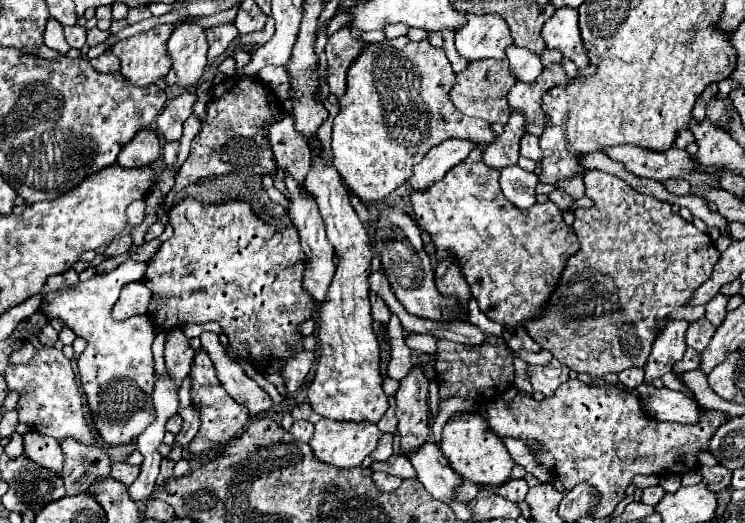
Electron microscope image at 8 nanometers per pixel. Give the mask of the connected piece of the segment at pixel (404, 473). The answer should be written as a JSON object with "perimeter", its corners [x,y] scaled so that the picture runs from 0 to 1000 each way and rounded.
{"perimeter":[[[526,870],[521,881],[505,881],[497,889],[499,901],[515,901],[523,908],[534,908],[540,916],[553,916],[556,912],[556,893],[548,885],[545,870]]]}

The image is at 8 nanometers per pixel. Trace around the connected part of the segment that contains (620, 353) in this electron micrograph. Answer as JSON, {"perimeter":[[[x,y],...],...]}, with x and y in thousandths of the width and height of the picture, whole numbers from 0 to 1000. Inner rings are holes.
{"perimeter":[[[787,327],[784,350],[787,373],[797,384],[797,396],[770,403],[773,423],[768,438],[776,449],[779,476],[762,491],[728,598],[706,614],[703,625],[728,667],[736,667],[760,702],[776,713],[787,709],[811,721],[821,709],[832,713],[838,706],[867,698],[883,633],[891,629],[905,591],[926,583],[923,572],[929,572],[934,553],[953,533],[958,507],[966,499],[966,480],[956,468],[956,457],[948,446],[932,434],[929,423],[905,407],[899,388],[862,373],[835,342],[808,327]],[[795,652],[805,656],[803,675],[795,671]]]}

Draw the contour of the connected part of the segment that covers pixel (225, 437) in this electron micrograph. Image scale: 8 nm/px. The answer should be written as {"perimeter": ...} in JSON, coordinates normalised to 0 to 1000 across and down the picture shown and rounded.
{"perimeter":[[[266,667],[263,679],[260,679],[260,690],[258,690],[258,706],[255,706],[255,717],[258,725],[258,740],[255,740],[255,759],[258,759],[258,771],[263,774],[266,782],[266,793],[268,793],[268,820],[263,828],[263,836],[258,839],[258,847],[252,851],[252,862],[258,870],[271,870],[271,866],[282,866],[285,859],[295,855],[295,851],[303,851],[306,843],[311,843],[317,832],[322,832],[338,793],[333,793],[333,782],[325,778],[322,771],[317,771],[298,740],[298,732],[293,728],[290,721],[290,706],[287,706],[287,694],[282,686],[282,679],[274,671],[274,667]]]}

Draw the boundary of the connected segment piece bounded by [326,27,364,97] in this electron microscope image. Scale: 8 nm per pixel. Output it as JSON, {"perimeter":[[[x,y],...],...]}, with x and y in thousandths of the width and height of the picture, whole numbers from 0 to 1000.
{"perimeter":[[[467,52],[451,59],[443,78],[438,82],[438,109],[440,109],[440,166],[443,178],[459,185],[464,174],[464,136],[470,120],[483,105],[489,78],[481,78],[470,67]]]}

